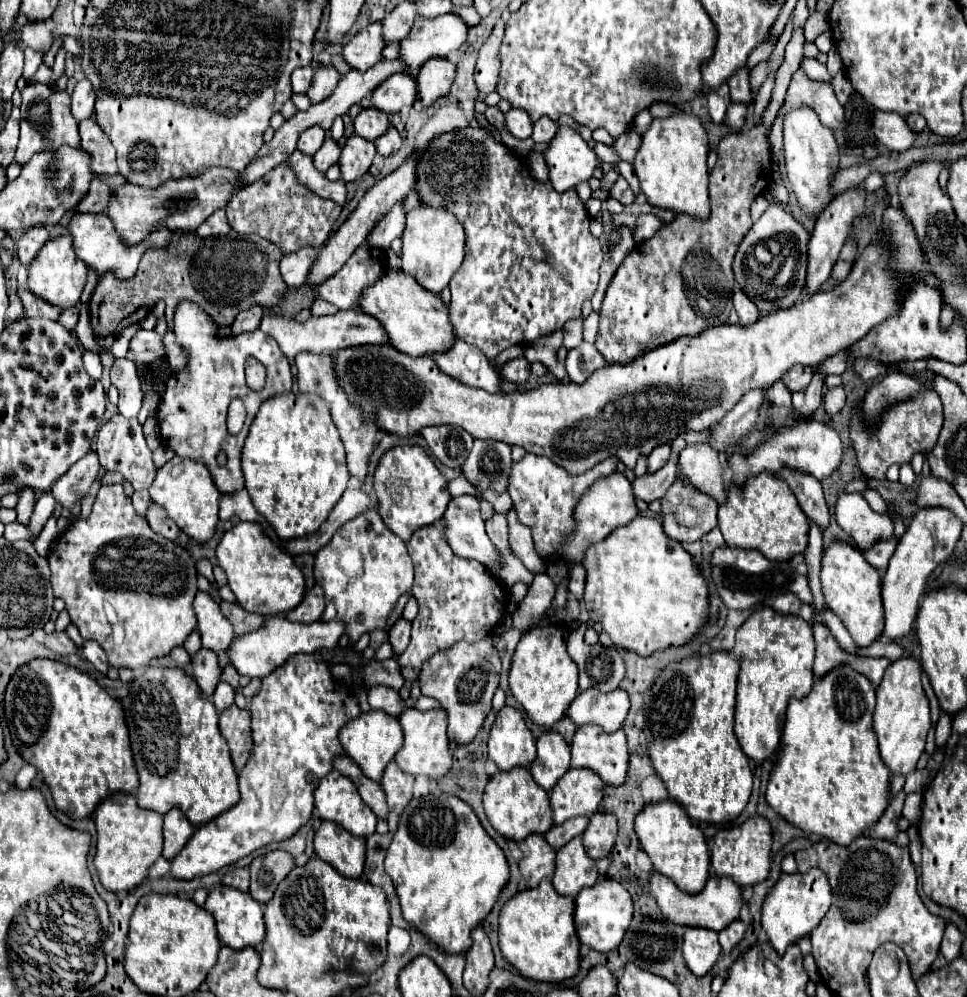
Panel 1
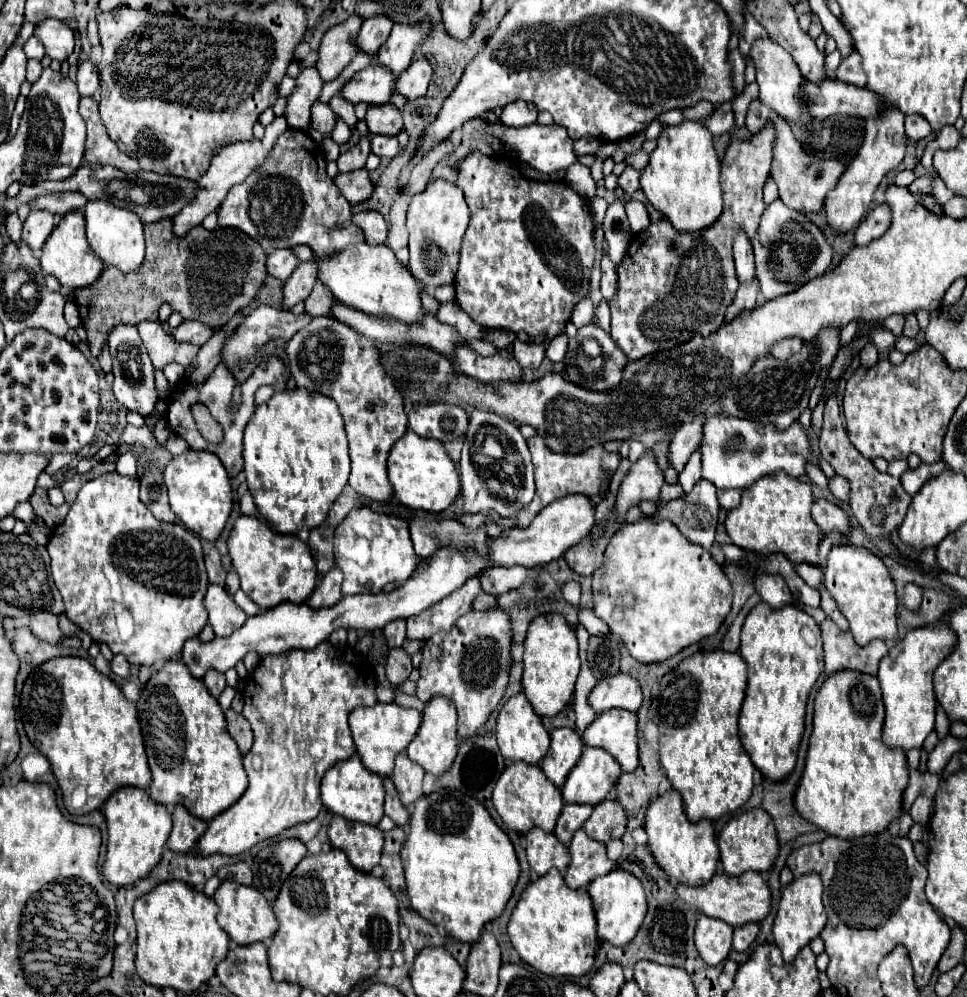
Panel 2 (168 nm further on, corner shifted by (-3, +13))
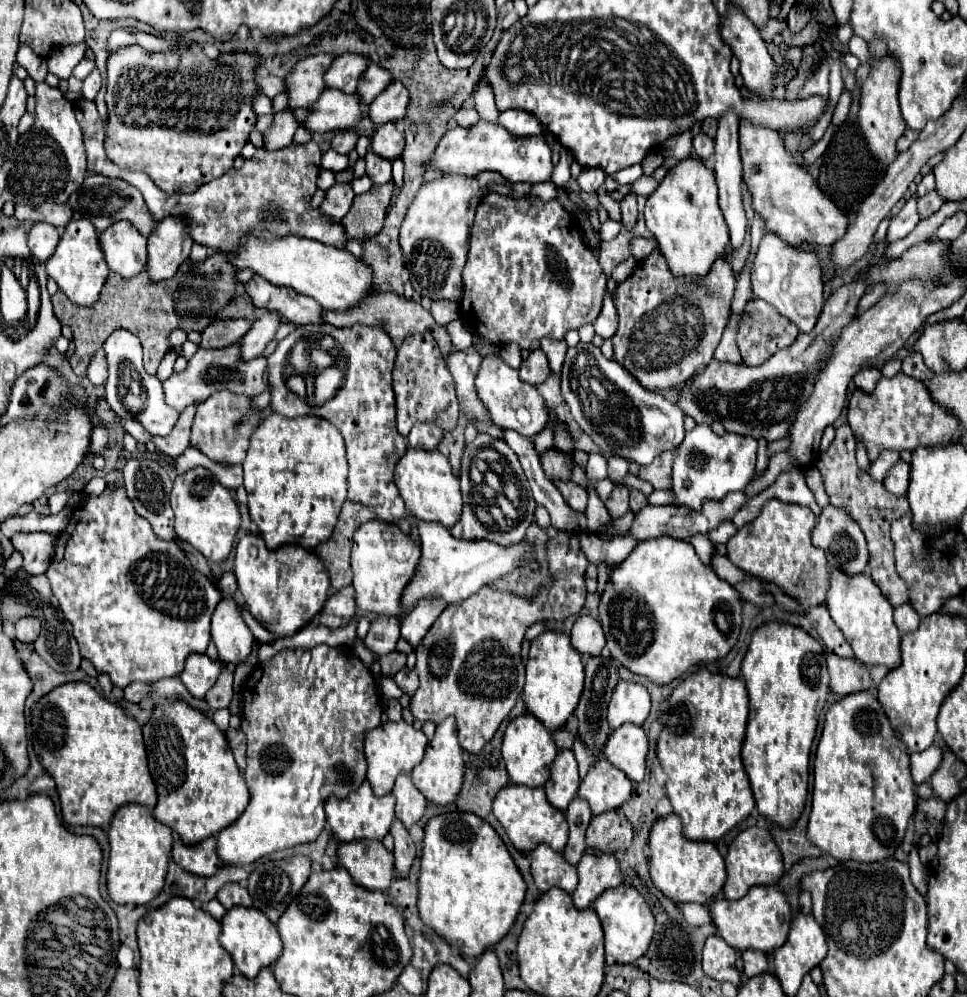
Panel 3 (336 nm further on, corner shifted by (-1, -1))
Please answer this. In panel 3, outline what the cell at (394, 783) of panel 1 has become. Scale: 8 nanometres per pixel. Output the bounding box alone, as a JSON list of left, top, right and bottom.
[392,774,426,830]

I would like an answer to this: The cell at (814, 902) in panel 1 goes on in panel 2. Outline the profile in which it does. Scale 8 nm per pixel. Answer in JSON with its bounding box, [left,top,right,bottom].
[774,874,826,962]

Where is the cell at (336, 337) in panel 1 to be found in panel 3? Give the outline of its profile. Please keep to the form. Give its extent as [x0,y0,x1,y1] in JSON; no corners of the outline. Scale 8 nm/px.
[162,344,266,412]

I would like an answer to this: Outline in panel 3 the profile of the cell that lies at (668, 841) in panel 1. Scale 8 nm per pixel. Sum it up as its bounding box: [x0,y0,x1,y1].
[648,814,726,904]

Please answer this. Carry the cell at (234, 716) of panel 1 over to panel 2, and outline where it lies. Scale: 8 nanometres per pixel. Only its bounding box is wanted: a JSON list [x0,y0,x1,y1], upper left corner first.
[226,710,252,754]

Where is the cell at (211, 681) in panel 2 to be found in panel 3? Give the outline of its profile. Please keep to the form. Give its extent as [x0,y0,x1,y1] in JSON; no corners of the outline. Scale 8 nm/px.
[204,664,236,712]

